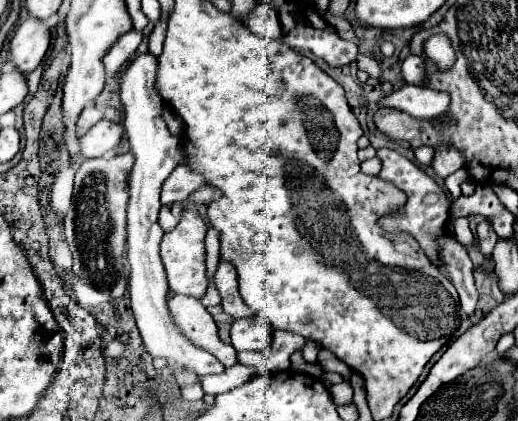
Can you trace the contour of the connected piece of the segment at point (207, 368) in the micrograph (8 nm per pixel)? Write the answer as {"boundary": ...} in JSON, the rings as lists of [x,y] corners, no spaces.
{"boundary":[[[134,55],[128,69],[122,75],[120,83],[120,99],[124,105],[124,133],[130,141],[132,153],[136,155],[136,163],[130,173],[130,201],[128,201],[128,261],[130,261],[130,301],[136,317],[136,325],[140,329],[146,351],[152,357],[164,357],[172,367],[190,367],[196,375],[220,375],[224,365],[210,355],[208,351],[188,343],[188,339],[176,329],[170,309],[168,309],[168,283],[164,275],[164,267],[158,255],[158,245],[164,231],[158,225],[160,211],[160,187],[164,179],[172,173],[172,169],[184,163],[186,155],[180,143],[180,137],[174,137],[166,121],[162,117],[164,99],[156,89],[158,75],[158,59],[154,55]]]}

